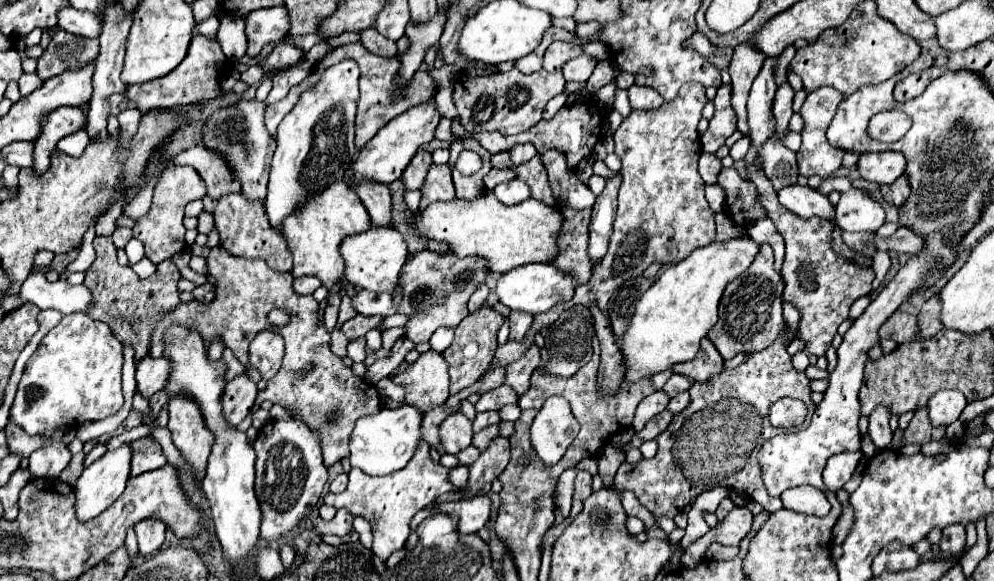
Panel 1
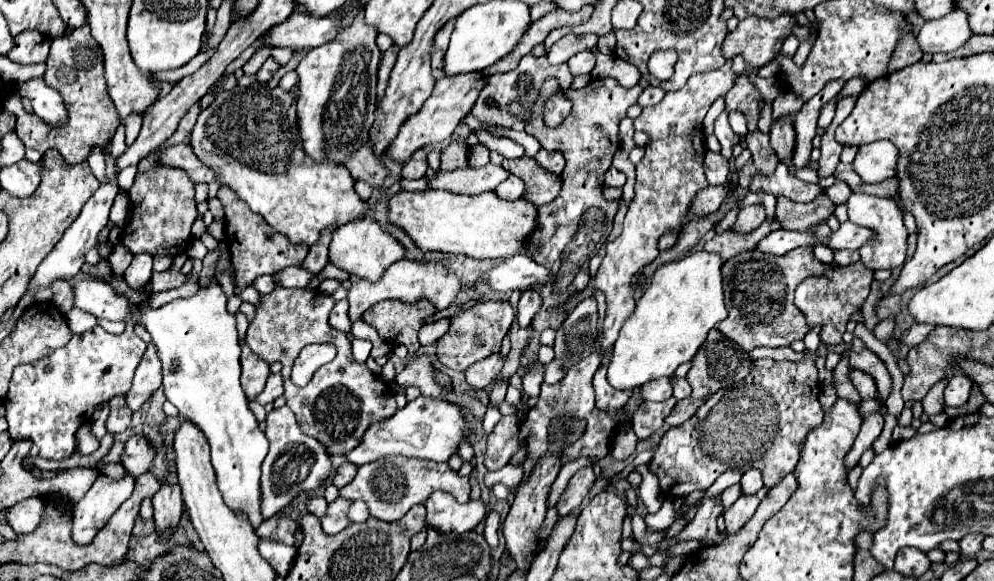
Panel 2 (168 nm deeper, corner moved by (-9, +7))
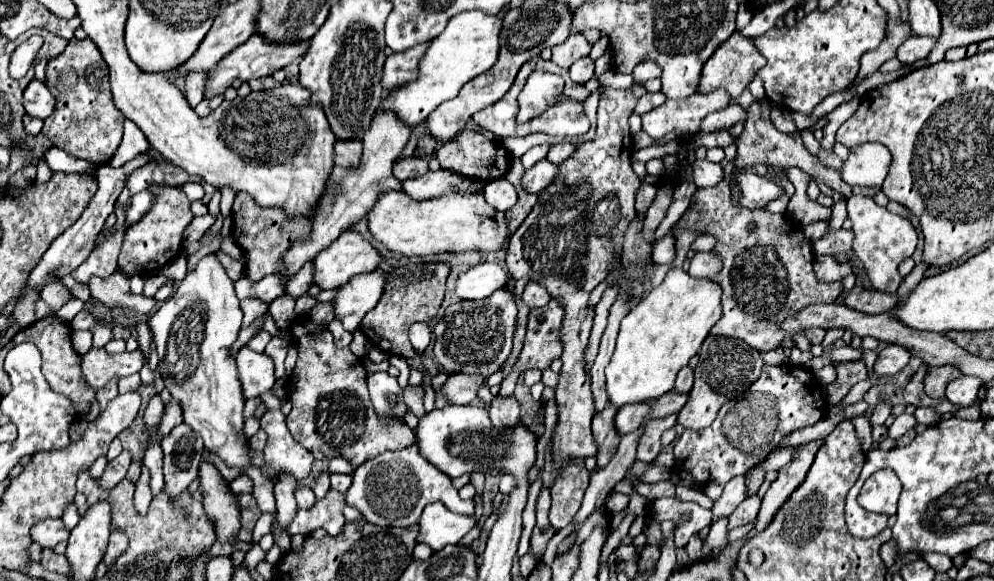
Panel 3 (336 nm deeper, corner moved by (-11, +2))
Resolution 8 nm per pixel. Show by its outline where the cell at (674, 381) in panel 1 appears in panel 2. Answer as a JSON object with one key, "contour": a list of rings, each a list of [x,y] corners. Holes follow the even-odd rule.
{"contour":[[[667,376],[663,380],[651,380],[649,384],[643,384],[641,390],[643,390],[643,400],[661,402],[673,394],[673,380]]]}

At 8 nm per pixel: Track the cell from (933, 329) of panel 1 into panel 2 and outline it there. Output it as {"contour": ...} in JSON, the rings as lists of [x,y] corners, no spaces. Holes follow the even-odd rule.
{"contour":[[[913,324],[909,330],[903,332],[901,340],[907,344],[907,346],[917,346],[921,342],[925,342],[925,336],[929,336],[929,332],[933,330],[935,326],[931,324]]]}

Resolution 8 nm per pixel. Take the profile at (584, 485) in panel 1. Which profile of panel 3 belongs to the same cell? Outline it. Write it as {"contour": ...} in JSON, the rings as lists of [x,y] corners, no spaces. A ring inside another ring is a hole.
{"contour":[[[569,463],[557,471],[551,487],[549,521],[559,531],[565,529],[581,507],[581,499],[589,485],[591,473],[583,463]]]}

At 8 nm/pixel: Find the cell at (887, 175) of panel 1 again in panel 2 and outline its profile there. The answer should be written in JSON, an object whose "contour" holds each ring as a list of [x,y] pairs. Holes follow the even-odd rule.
{"contour":[[[889,140],[859,146],[853,168],[865,182],[881,182],[893,178],[897,170],[897,148],[893,148]]]}

